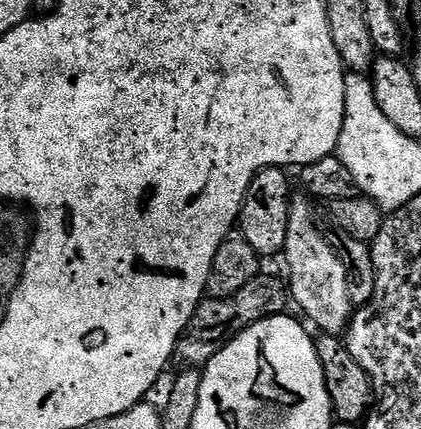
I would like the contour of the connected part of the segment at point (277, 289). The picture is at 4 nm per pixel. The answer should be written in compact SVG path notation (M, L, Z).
M260 273L232 296L203 298L177 343L175 356L185 366L204 367L234 335L265 318L281 316L289 303L287 284L266 273Z

